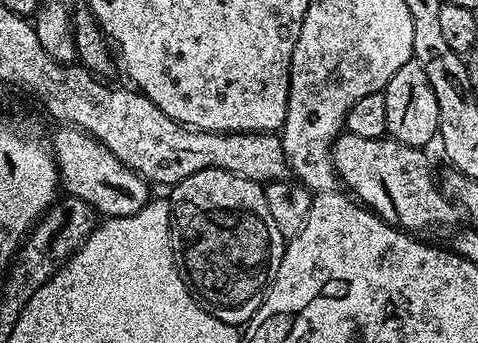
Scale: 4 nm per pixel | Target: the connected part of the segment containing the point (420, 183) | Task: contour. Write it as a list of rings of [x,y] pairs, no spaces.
[[[344,130],[331,146],[331,163],[342,186],[362,206],[408,233],[419,233],[426,227],[443,227],[457,215],[456,204],[443,194],[437,171],[431,168],[426,150],[410,147],[390,137],[355,136]]]

